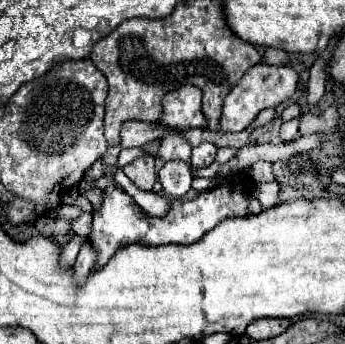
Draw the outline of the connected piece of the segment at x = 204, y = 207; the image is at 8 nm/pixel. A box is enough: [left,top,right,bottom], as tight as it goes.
[91,175,251,265]

